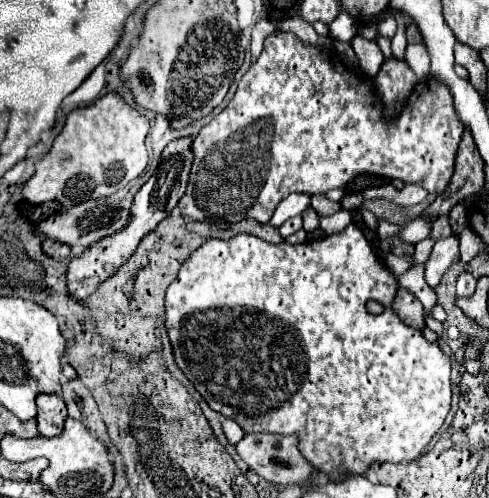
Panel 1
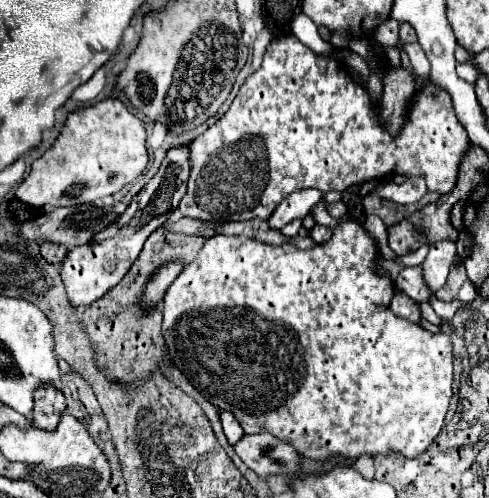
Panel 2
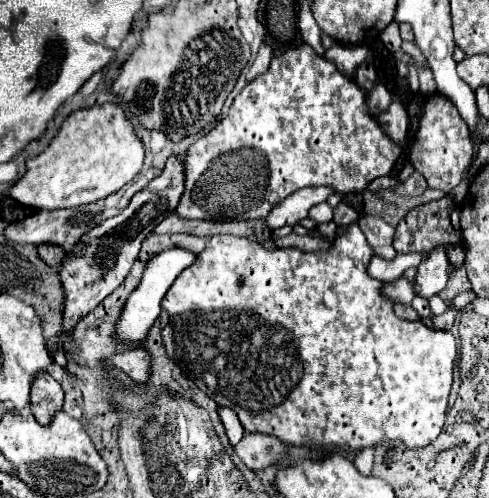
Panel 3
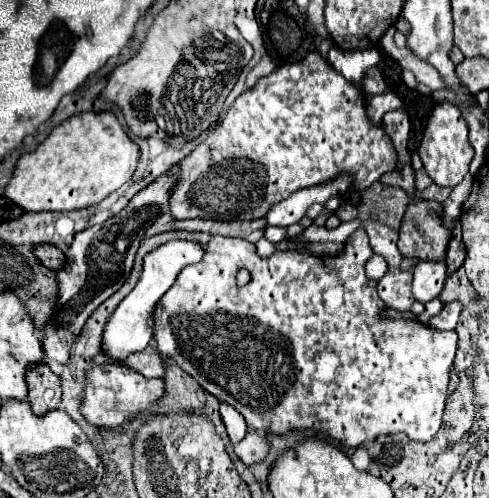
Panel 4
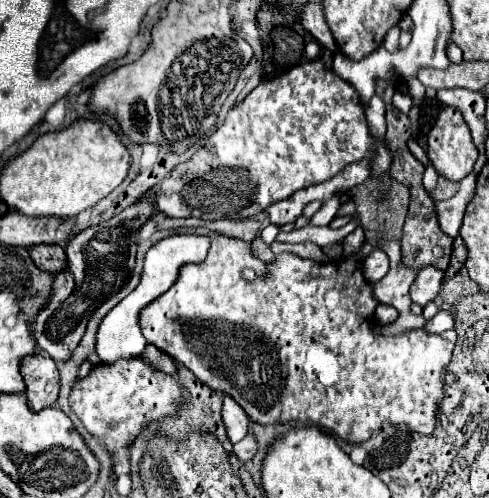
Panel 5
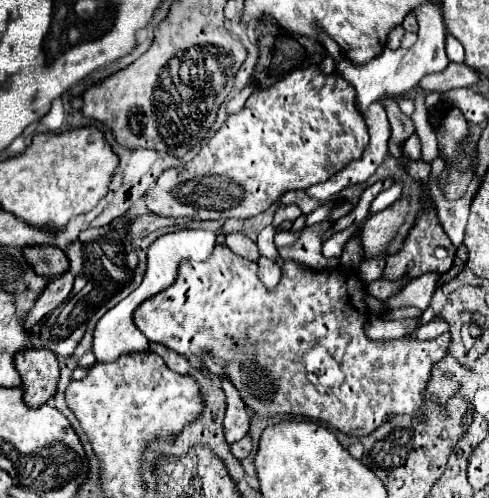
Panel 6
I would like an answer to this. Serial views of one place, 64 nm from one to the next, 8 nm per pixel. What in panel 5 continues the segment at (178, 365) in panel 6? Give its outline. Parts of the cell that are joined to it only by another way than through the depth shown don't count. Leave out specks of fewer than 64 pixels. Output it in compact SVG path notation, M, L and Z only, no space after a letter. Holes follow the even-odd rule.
M152 344L146 346L146 350L142 352L140 360L148 362L148 364L150 364L154 370L158 370L158 372L164 372L164 374L170 374L170 376L176 372L174 360L172 360L170 356L164 356L164 354L162 354L156 346L152 346Z

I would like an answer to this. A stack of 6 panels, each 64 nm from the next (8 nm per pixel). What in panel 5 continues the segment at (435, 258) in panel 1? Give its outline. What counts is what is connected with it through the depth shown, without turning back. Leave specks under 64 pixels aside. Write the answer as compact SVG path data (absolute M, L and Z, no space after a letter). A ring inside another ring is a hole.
M426 266L426 268L420 268L416 272L416 280L410 288L410 298L412 302L420 304L420 306L426 306L430 300L434 300L442 288L442 282L444 282L444 272L438 270L438 268L432 268L432 266Z

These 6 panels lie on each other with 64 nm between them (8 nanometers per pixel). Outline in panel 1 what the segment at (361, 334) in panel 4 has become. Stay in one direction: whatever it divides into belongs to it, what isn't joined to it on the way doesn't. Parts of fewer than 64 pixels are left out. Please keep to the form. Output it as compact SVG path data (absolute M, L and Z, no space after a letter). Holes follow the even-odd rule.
M350 224L344 232L306 240L304 244L270 244L252 234L236 234L230 240L206 240L200 248L188 256L176 280L166 290L166 330L174 348L174 360L186 378L204 396L208 406L238 422L244 432L274 432L274 434L298 434L300 450L314 464L316 470L328 476L332 482L342 482L348 476L362 476L374 462L412 462L428 446L432 436L440 430L450 410L450 356L444 356L438 344L430 344L420 330L406 326L392 310L392 302L398 290L398 280L384 266L374 252L362 228ZM376 300L384 306L380 314L368 314L366 302Z

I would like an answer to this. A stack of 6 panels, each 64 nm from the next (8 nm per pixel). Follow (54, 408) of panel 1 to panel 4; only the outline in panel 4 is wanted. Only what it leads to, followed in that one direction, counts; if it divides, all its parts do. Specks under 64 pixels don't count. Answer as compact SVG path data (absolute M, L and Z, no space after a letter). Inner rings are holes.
M38 364L36 368L28 370L28 402L36 416L44 416L46 412L58 408L62 400L60 378L50 372L46 364Z

